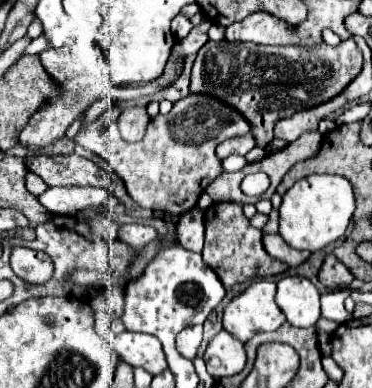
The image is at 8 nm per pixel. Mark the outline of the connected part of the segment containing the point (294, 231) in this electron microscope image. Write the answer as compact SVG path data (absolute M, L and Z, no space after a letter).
M308 175L286 191L278 213L282 239L294 249L308 249L314 253L346 233L354 213L354 191L350 181L340 175Z

